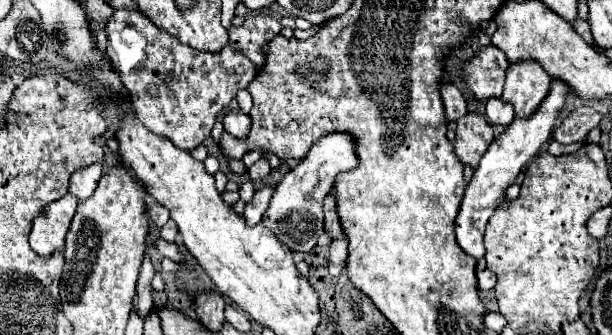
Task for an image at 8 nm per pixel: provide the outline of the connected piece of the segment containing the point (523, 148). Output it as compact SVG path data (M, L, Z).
M552 80L550 82L550 92L548 96L544 98L544 102L538 106L538 110L534 114L530 114L528 118L514 118L510 126L504 128L502 134L498 134L494 138L494 142L490 144L490 148L486 150L486 154L482 156L478 168L474 170L474 176L472 180L468 182L468 188L466 188L466 194L464 194L464 200L460 204L460 212L456 216L456 240L460 244L460 248L474 256L476 260L480 260L484 256L484 228L486 228L486 222L488 218L492 216L494 208L498 208L504 198L506 198L506 188L510 184L514 184L518 172L532 160L538 156L540 152L540 146L552 138L552 130L554 130L554 122L568 98L568 92L570 92L570 86L564 84L562 80Z

